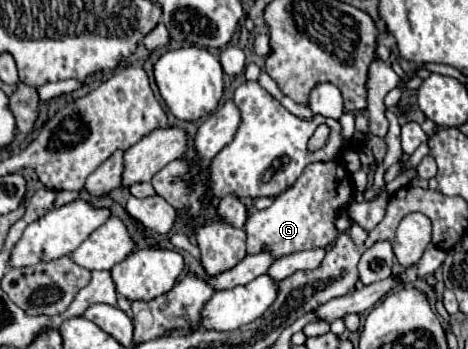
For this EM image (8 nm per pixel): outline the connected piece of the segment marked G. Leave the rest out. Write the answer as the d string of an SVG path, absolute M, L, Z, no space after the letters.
M310 163L292 189L278 195L268 209L248 215L244 225L248 253L252 255L268 249L278 259L312 247L330 247L338 235L334 227L336 207L346 207L352 195L354 189L350 185L350 173L340 163Z

